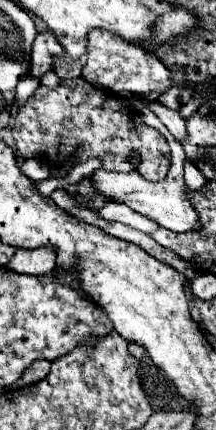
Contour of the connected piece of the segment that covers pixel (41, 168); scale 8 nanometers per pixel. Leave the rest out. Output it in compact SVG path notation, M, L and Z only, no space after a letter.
M41 156L23 160L23 164L21 164L21 172L25 172L31 180L46 180L51 175L49 162L43 160Z

